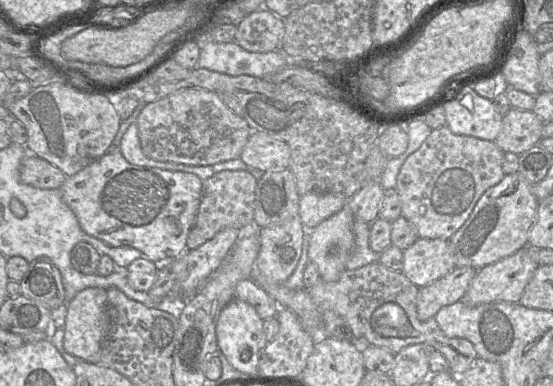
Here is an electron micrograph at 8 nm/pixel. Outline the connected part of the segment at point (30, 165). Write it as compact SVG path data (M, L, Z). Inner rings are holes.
M29 154L20 167L22 183L40 189L60 189L67 176L48 161Z

